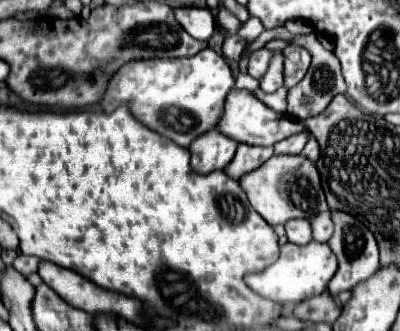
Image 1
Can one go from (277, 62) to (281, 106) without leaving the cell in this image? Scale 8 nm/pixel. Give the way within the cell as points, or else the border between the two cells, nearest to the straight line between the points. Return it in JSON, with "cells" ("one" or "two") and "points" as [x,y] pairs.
{"cells":"two","points":[[260,89],[266,93],[273,93],[276,92],[280,87],[284,87]]}

